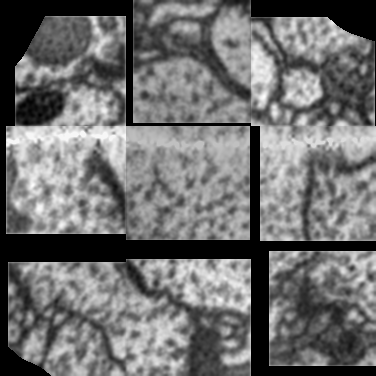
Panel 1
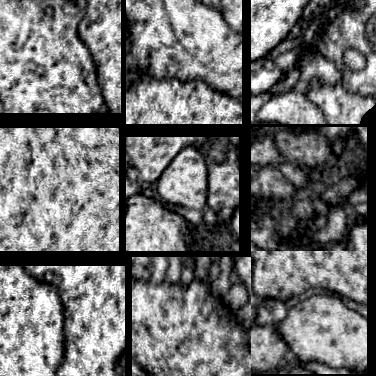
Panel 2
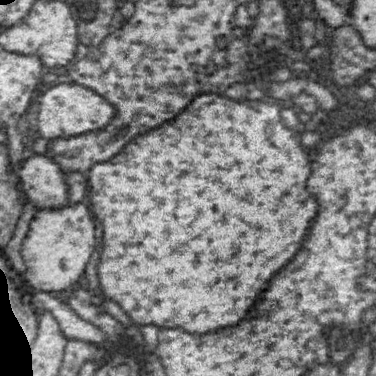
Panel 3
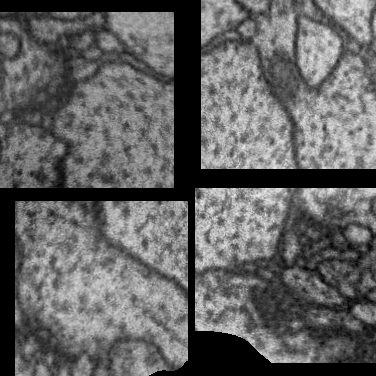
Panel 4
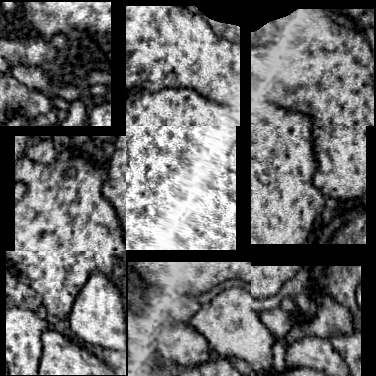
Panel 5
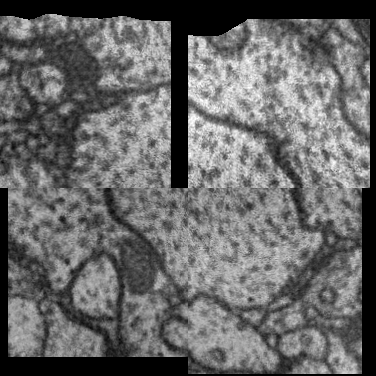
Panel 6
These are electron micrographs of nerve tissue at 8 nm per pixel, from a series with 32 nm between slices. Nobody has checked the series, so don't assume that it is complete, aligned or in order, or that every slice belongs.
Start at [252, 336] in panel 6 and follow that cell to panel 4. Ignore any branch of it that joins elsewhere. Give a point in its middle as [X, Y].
[158, 36]

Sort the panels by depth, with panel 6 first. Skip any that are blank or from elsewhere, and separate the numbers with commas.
6, 4, 5, 2, 1, 3

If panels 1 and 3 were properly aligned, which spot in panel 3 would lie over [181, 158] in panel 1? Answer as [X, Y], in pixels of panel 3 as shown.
[210, 242]

